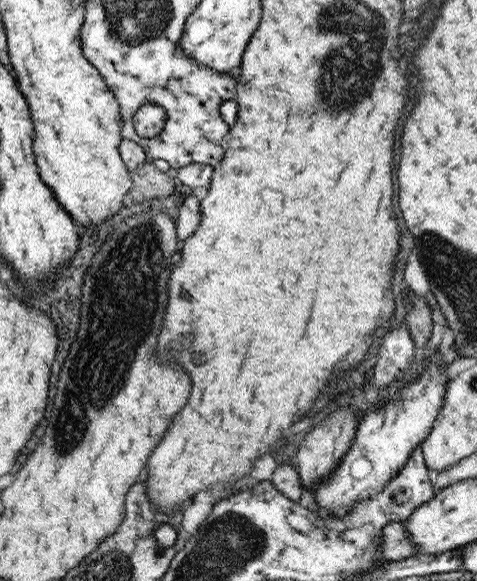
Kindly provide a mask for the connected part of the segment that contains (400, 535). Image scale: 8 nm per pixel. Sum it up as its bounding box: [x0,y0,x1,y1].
[379,521,417,561]

